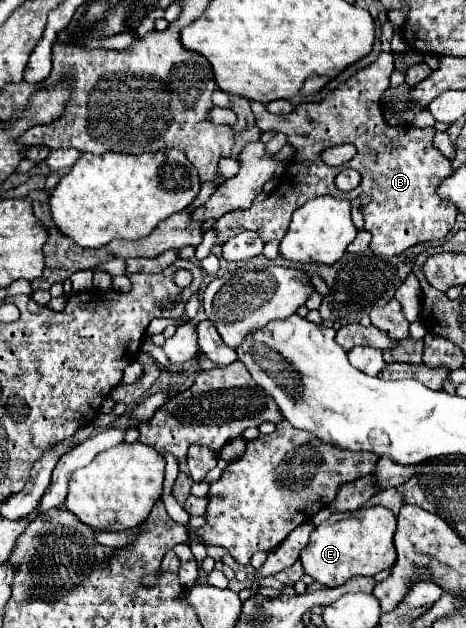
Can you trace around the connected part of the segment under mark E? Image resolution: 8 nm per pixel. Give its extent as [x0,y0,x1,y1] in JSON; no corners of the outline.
[301,507,395,587]

